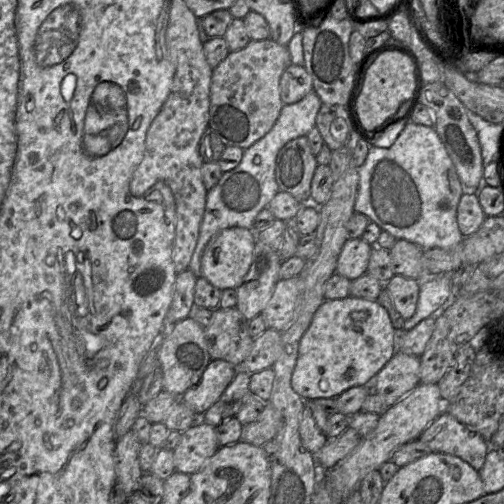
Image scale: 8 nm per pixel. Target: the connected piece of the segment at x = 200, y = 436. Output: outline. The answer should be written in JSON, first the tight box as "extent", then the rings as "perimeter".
{"extent":[174,420,220,475],"perimeter":[[[199,420],[194,425],[186,429],[181,434],[181,441],[174,452],[174,465],[176,471],[192,475],[200,470],[206,462],[219,449],[220,444],[217,438],[217,427],[212,426],[205,421]]]}

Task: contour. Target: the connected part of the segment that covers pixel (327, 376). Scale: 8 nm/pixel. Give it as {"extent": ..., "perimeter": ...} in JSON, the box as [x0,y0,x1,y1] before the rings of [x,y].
{"extent":[291,295,395,401],"perimeter":[[[349,295],[343,299],[324,300],[301,338],[291,385],[305,401],[335,398],[354,386],[369,385],[395,354],[395,329],[387,310],[377,301]]]}

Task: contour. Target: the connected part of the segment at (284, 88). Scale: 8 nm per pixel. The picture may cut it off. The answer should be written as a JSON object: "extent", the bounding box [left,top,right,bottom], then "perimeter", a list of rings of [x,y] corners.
{"extent":[279,64,313,104],"perimeter":[[[290,64],[282,73],[279,82],[283,104],[293,104],[313,90],[313,81],[304,65]]]}

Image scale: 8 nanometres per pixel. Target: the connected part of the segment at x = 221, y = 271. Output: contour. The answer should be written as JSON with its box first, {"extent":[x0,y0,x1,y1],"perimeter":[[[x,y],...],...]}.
{"extent":[202,227,257,289],"perimeter":[[[231,227],[210,240],[202,255],[202,276],[214,287],[236,289],[250,269],[257,233]]]}

